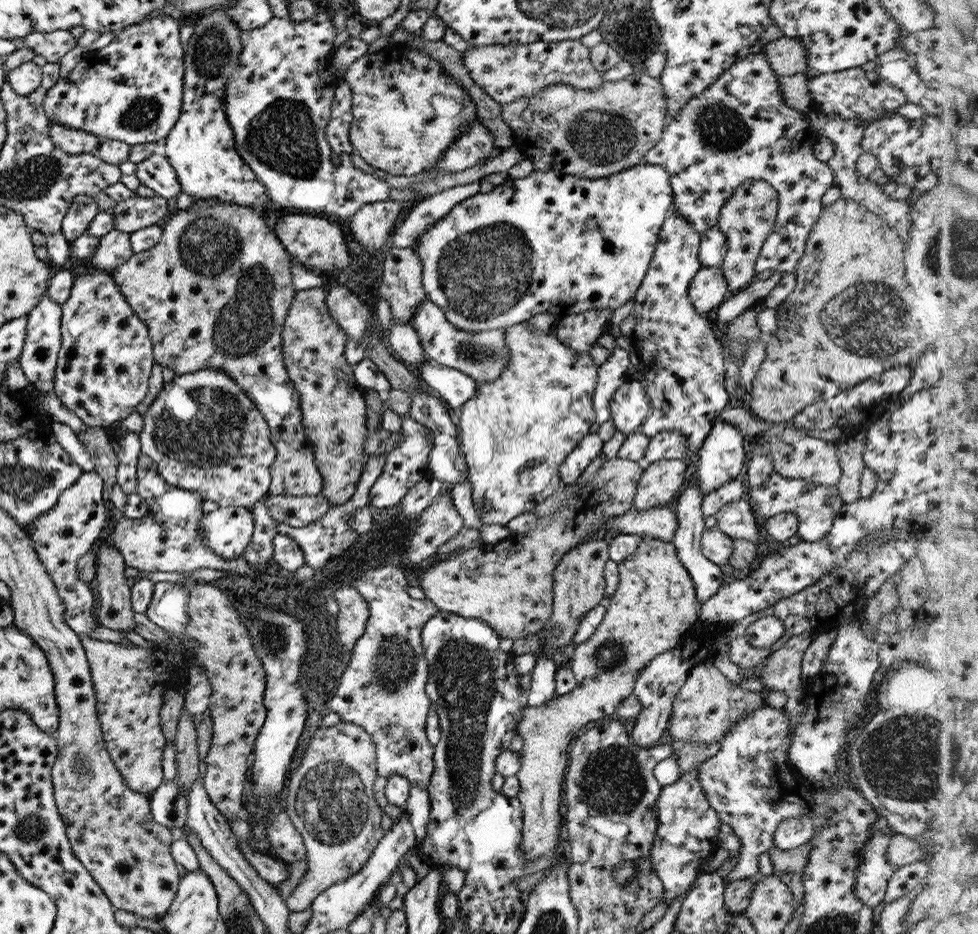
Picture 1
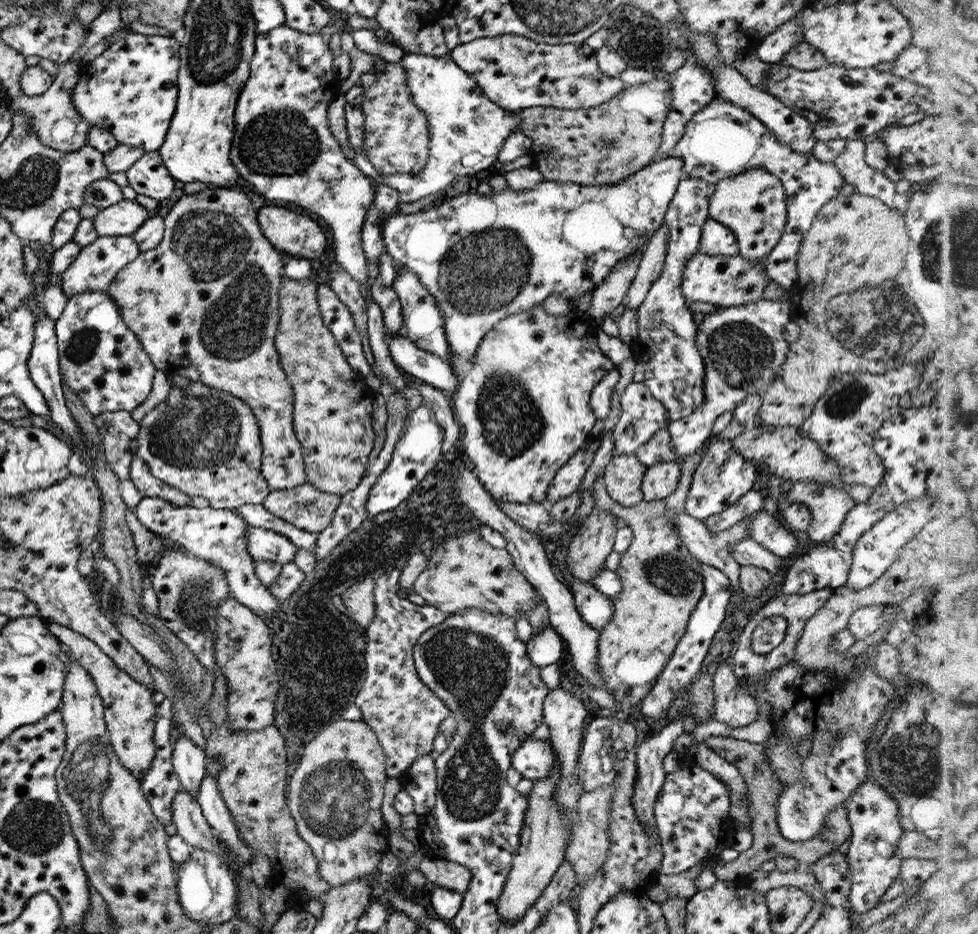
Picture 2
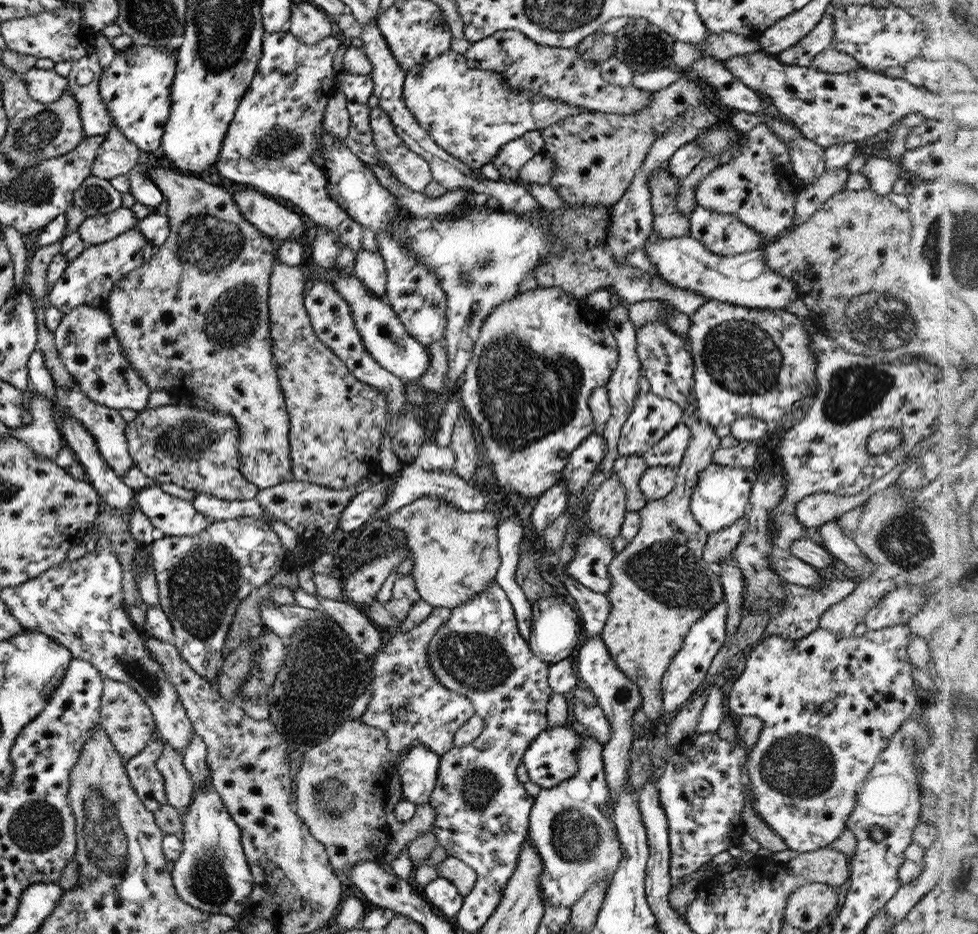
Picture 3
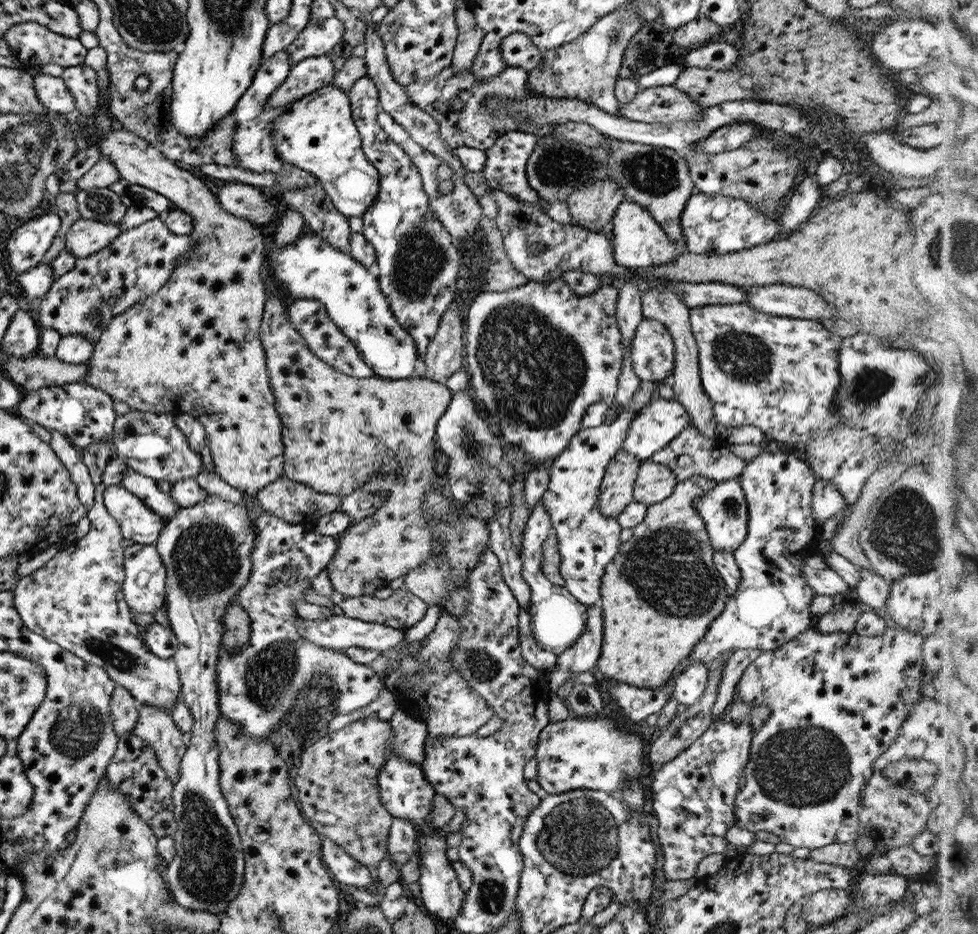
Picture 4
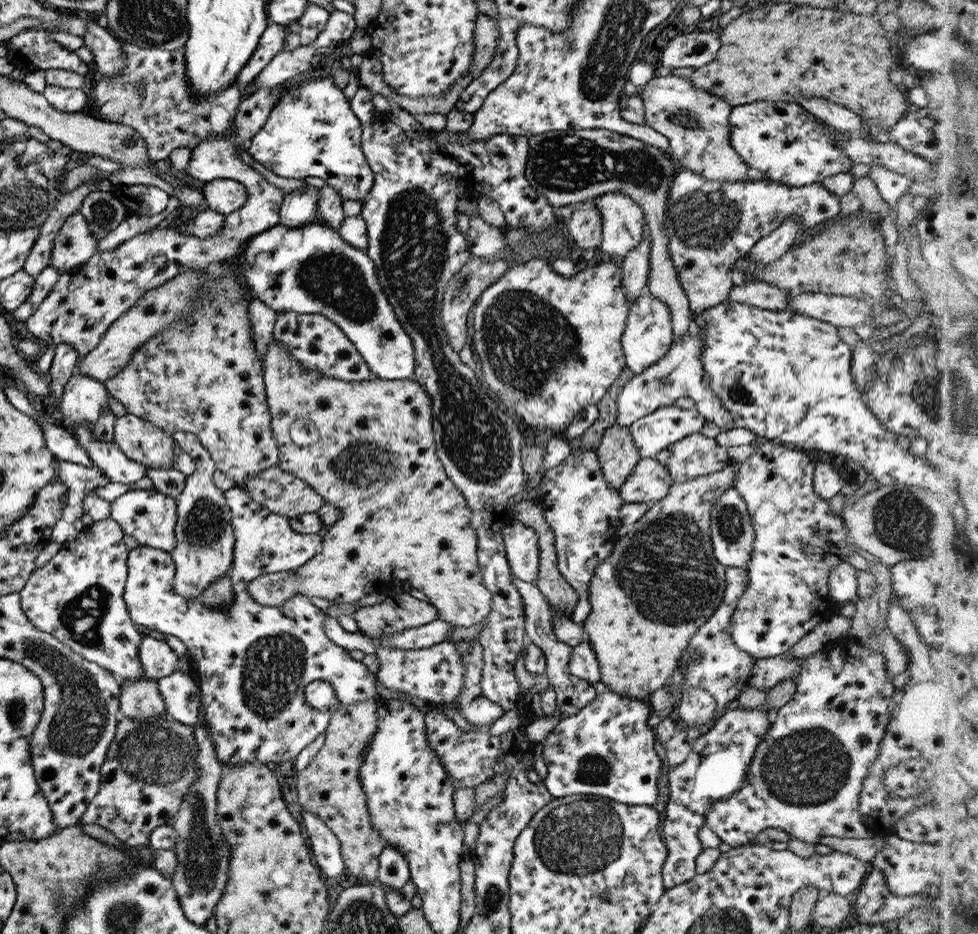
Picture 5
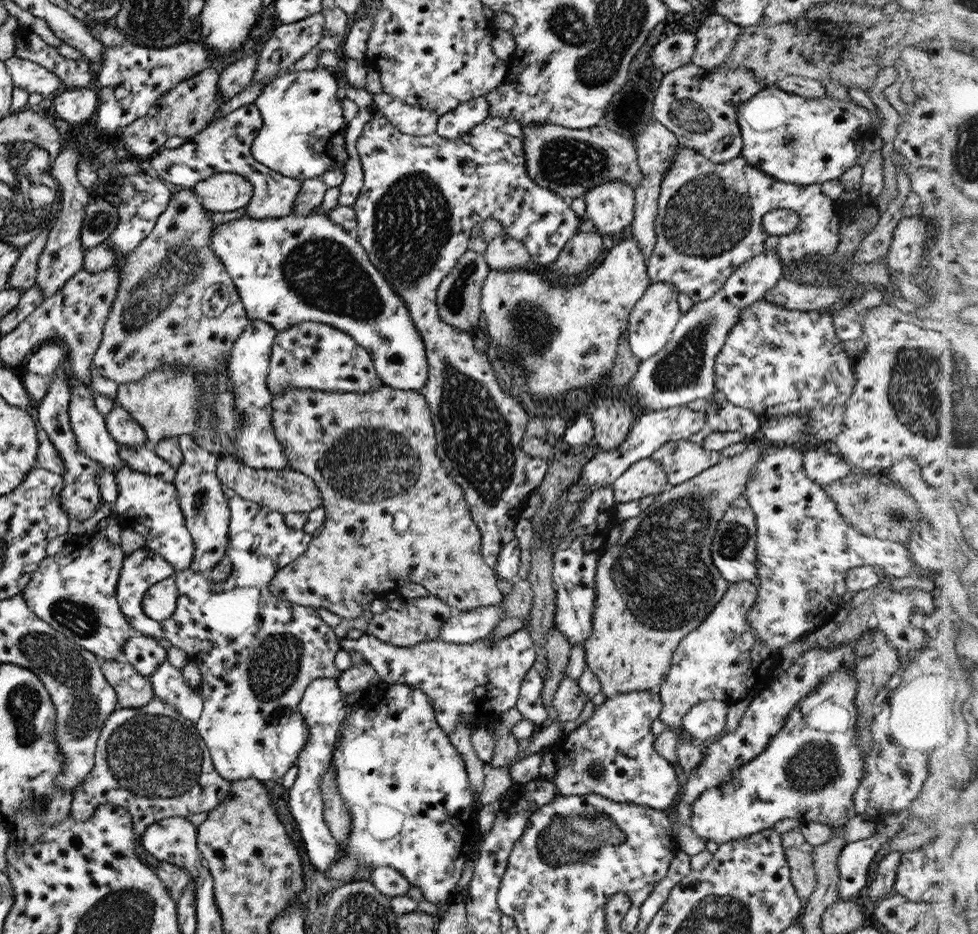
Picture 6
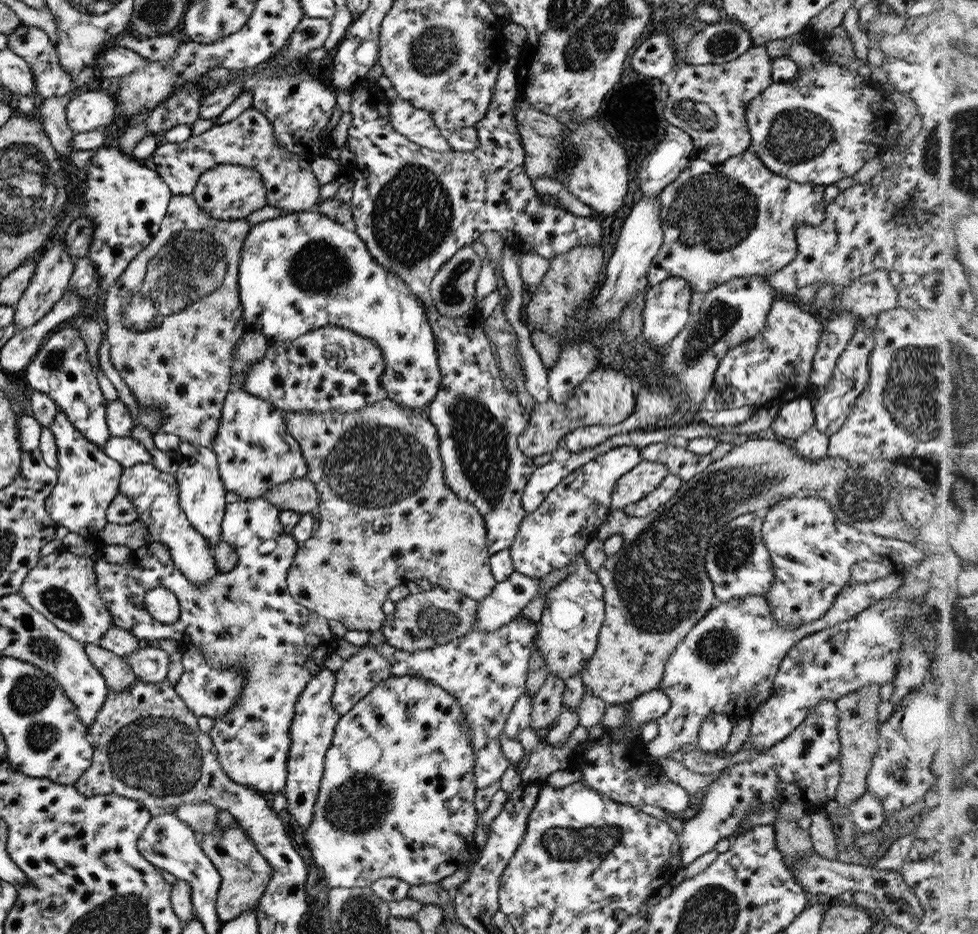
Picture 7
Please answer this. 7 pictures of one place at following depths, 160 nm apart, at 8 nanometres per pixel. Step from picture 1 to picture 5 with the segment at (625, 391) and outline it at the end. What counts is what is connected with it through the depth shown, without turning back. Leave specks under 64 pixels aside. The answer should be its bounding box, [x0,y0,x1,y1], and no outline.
[628,405,704,459]

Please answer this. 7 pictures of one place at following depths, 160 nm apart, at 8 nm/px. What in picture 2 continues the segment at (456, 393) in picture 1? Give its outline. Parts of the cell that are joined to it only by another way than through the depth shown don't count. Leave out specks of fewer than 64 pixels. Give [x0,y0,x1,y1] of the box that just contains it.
[389,334,460,398]

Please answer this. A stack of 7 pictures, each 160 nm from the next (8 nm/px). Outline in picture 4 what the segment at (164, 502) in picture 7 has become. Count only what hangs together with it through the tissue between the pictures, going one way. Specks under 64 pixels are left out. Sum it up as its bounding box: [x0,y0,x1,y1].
[102,484,166,545]

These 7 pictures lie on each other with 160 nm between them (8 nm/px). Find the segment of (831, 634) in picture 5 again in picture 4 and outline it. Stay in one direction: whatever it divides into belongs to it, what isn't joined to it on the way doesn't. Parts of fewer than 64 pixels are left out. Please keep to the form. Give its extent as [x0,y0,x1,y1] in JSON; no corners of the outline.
[813,600,861,633]

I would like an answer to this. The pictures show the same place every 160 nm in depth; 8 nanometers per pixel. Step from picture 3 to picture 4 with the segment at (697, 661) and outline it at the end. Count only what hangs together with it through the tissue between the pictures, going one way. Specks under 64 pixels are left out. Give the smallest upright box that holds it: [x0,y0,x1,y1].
[672,662,708,707]

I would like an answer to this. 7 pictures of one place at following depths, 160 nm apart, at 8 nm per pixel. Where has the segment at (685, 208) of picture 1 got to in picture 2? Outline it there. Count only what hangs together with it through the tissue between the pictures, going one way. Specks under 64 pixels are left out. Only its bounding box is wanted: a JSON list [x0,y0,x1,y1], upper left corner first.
[667,96,844,289]

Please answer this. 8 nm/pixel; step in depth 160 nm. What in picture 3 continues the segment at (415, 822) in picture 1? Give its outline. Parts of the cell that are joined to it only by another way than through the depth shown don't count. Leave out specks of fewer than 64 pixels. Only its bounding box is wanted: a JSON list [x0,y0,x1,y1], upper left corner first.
[393,745,440,805]

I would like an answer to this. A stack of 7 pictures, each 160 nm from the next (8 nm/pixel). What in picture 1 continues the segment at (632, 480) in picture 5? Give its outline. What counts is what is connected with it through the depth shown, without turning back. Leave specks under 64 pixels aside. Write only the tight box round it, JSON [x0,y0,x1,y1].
[632,459,687,510]

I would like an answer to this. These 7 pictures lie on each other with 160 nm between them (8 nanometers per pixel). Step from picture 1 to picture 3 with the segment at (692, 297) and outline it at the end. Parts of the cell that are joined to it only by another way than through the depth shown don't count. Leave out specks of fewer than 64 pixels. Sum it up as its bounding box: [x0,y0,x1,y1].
[642,226,799,310]

